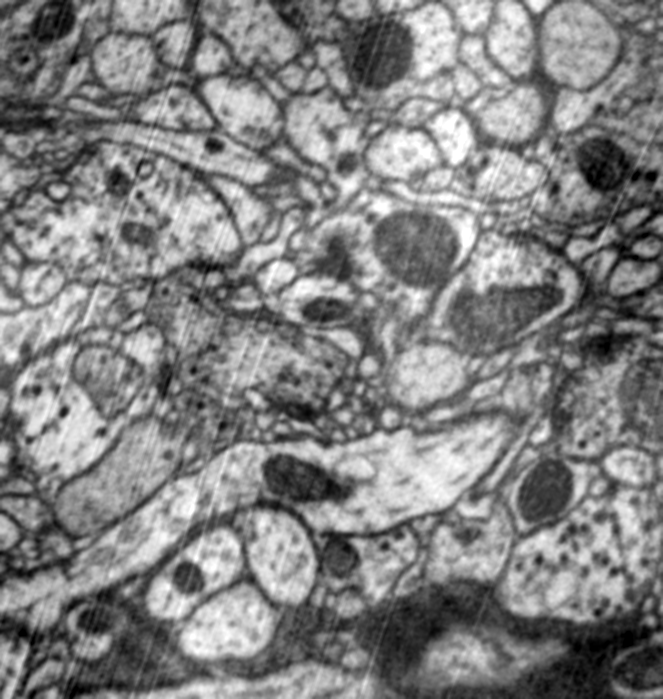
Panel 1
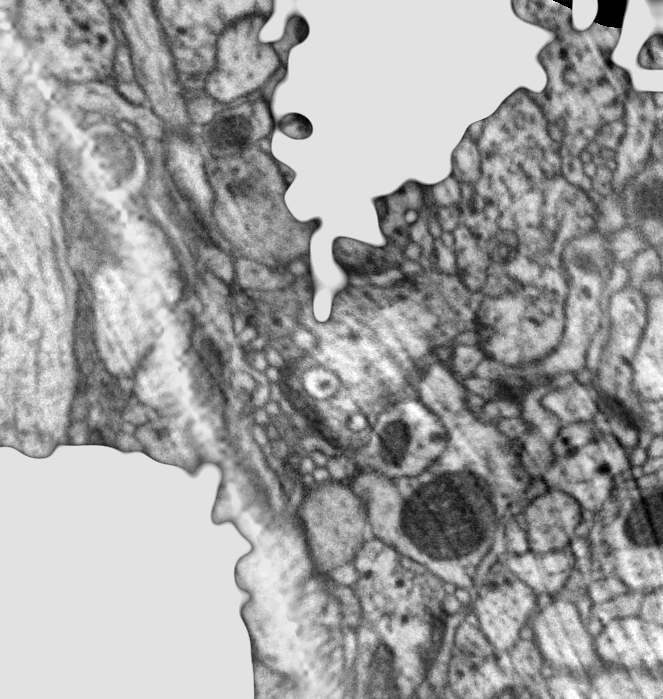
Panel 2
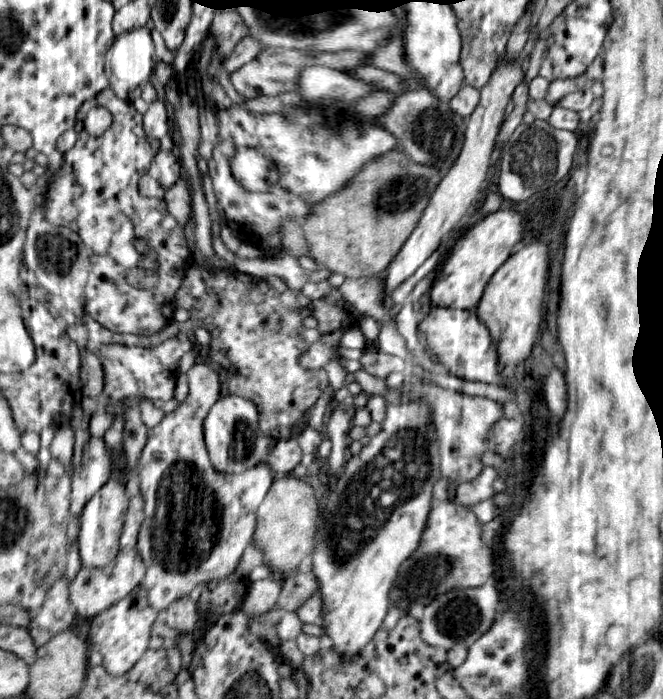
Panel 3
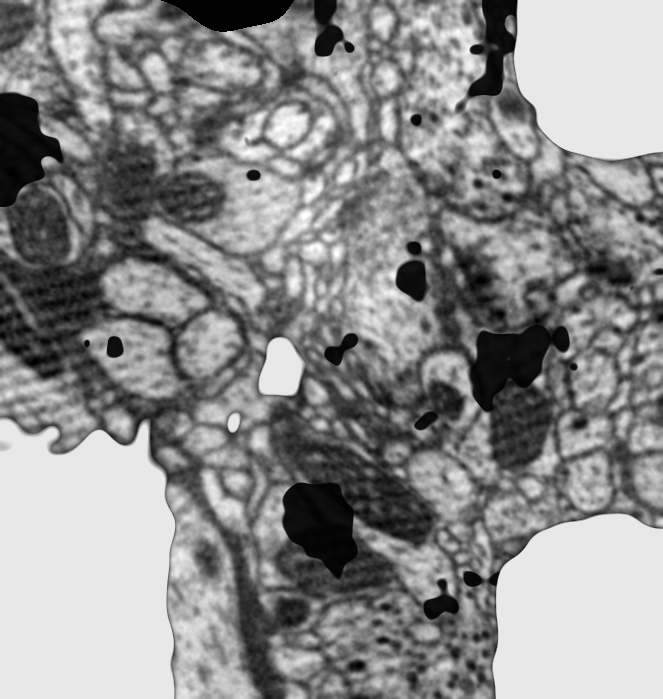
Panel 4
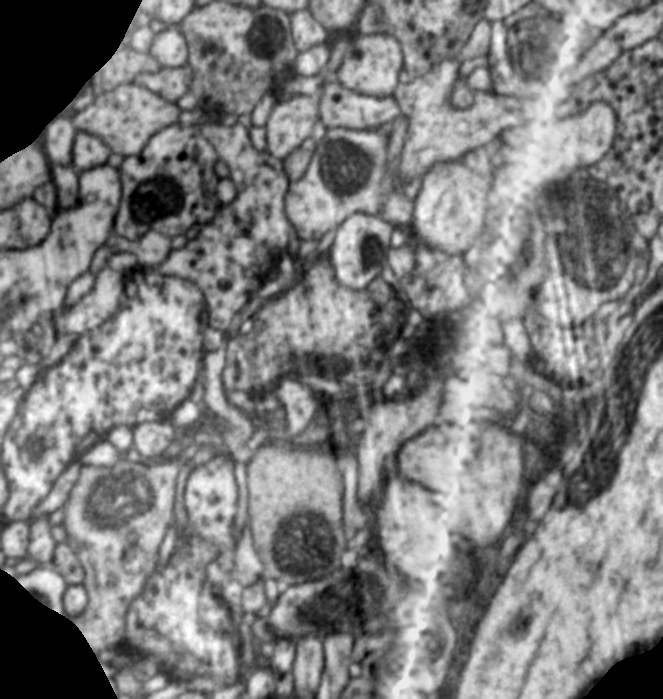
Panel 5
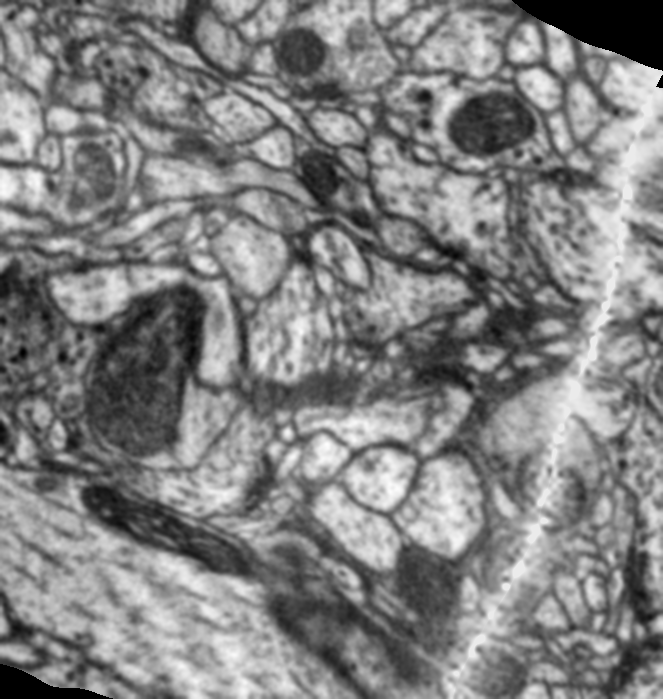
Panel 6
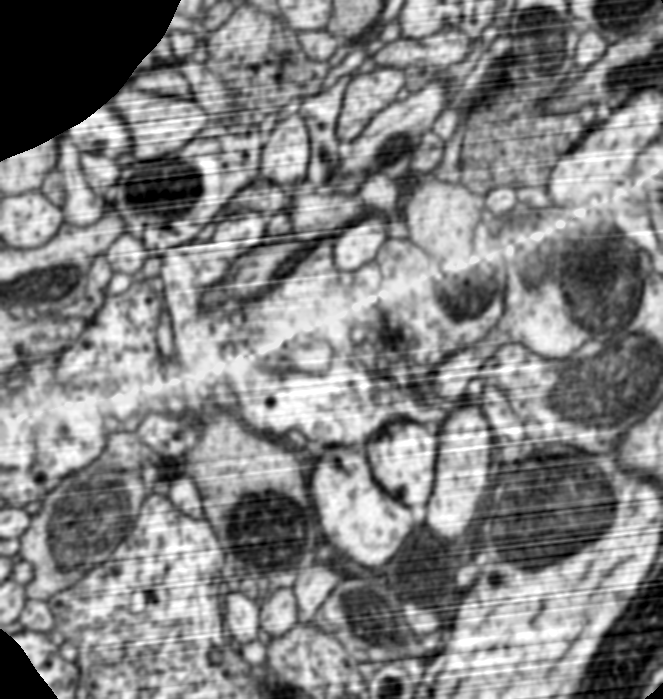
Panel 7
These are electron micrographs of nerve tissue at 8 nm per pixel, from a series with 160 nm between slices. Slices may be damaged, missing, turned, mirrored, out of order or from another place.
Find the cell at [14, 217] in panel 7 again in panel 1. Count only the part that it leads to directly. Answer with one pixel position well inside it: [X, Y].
[126, 63]

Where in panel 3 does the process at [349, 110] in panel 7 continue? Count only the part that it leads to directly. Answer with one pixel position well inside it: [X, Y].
[123, 630]

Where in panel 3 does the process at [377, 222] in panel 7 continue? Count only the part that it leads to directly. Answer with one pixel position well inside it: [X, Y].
[232, 436]

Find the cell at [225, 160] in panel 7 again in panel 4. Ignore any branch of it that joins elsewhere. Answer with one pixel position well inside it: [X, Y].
[614, 232]

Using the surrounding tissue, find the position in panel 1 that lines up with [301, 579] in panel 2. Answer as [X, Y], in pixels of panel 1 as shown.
[482, 386]

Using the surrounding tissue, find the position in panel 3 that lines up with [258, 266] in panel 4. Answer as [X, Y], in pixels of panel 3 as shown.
[356, 294]

